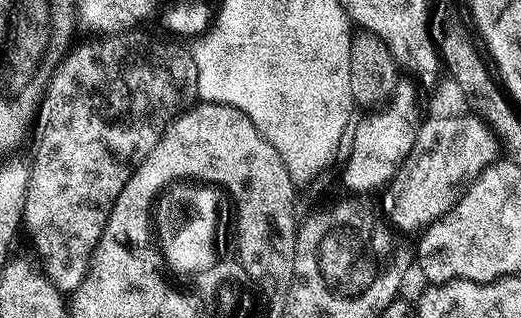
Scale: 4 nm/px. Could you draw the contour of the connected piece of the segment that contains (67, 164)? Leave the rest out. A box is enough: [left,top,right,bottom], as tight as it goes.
[23,31,199,295]

